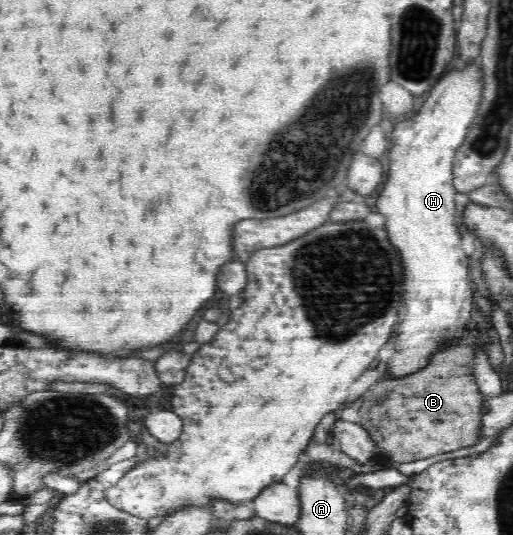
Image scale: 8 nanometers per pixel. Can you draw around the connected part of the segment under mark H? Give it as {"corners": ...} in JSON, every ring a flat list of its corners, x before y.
{"corners":[[476,62,467,63,463,69,453,69,446,73,434,88,419,111,409,120,396,123,389,132,388,157,389,174,383,184,383,190,376,202,378,214,384,219,384,227,391,243,401,252,405,266,405,306,407,316,401,324,401,336,397,340,397,354,387,362,389,372,395,377,407,376,417,372,428,363,430,356,451,340,463,336,465,326,469,324,469,314,473,306,473,290,469,279,468,256,463,251,461,233,458,231,457,206,455,205,455,185,453,185,453,160,458,149,469,134,469,128,479,112,483,74]]}

